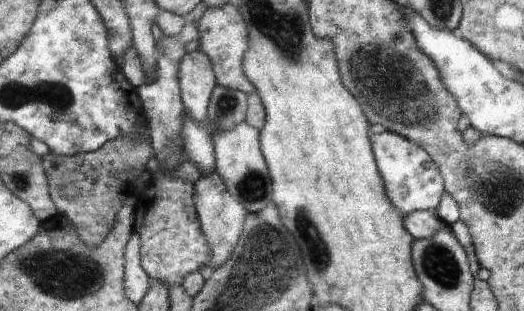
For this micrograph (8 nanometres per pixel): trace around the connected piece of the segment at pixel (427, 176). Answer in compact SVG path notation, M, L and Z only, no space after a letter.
M388 130L370 135L373 140L373 154L376 156L377 167L384 179L385 191L396 208L403 214L416 210L436 209L438 201L444 193L441 171L434 165L432 155L417 143Z

